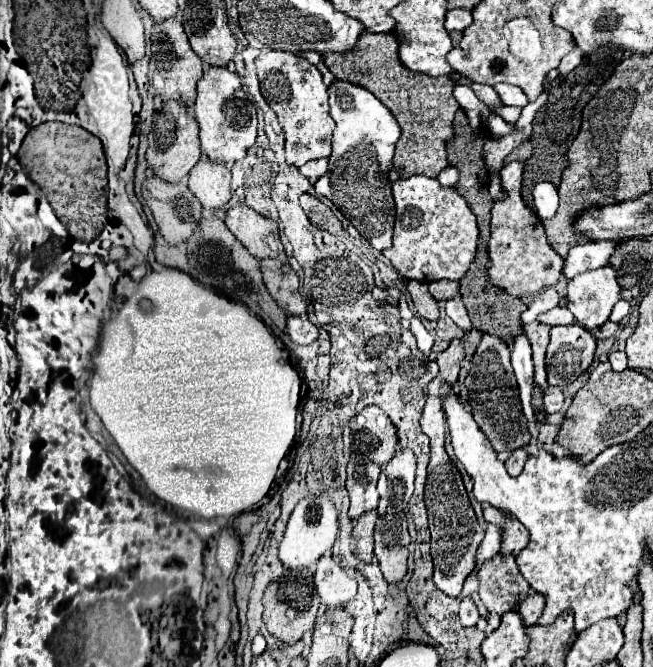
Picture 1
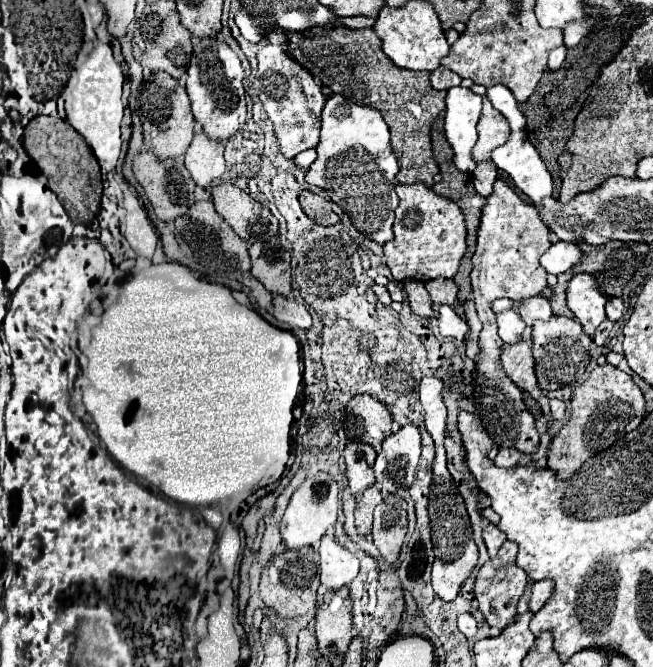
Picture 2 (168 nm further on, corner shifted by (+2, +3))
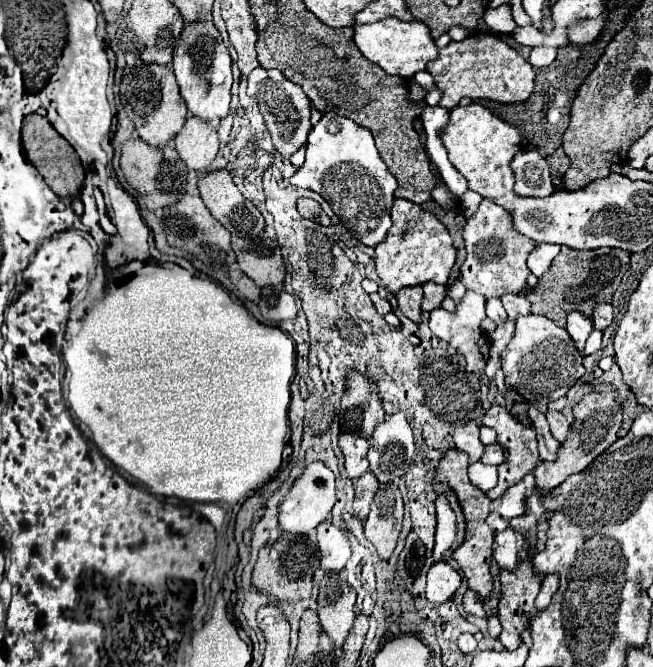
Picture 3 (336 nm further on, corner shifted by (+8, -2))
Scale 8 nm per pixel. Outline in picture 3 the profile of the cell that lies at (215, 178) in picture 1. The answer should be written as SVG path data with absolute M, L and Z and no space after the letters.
M188 113L188 121L174 139L180 159L190 171L206 173L218 153L218 135L212 123Z

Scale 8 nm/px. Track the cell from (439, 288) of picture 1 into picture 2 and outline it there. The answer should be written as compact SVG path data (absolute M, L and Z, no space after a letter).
M434 278L434 280L426 282L426 290L428 290L428 294L430 294L434 306L440 306L440 304L454 304L454 302L456 302L458 288L454 286L452 280Z

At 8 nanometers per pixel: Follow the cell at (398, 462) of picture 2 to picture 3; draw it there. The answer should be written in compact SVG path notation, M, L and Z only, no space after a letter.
M404 413L390 415L370 439L368 461L378 483L396 483L414 457L414 435Z

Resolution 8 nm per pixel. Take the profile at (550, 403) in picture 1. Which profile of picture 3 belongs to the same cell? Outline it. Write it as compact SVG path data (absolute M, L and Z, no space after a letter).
M548 411L546 417L548 417L548 423L550 423L550 431L552 431L552 435L562 443L562 441L566 439L568 429L570 429L568 419L566 419L560 411Z

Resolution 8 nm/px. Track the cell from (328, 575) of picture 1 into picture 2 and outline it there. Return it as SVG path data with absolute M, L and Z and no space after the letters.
M326 534L320 544L320 580L330 590L350 584L360 568L356 554L336 542L332 534Z

